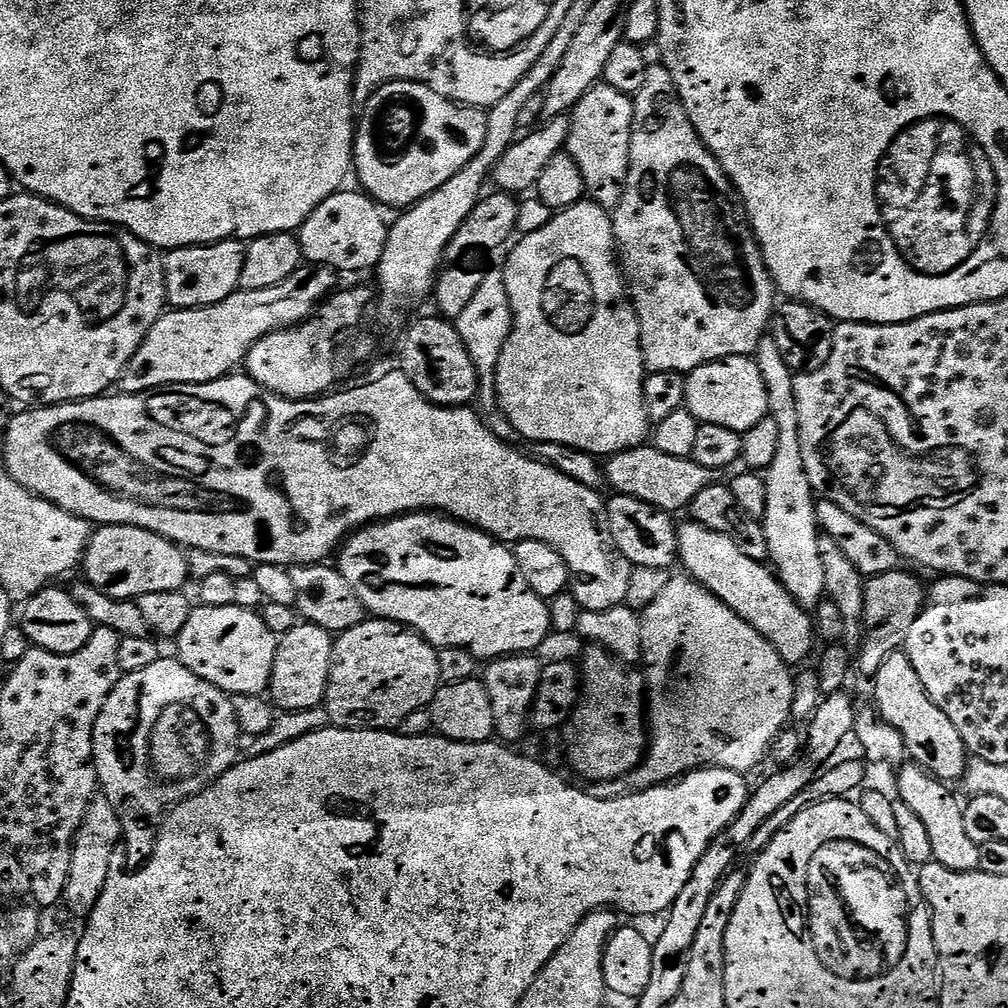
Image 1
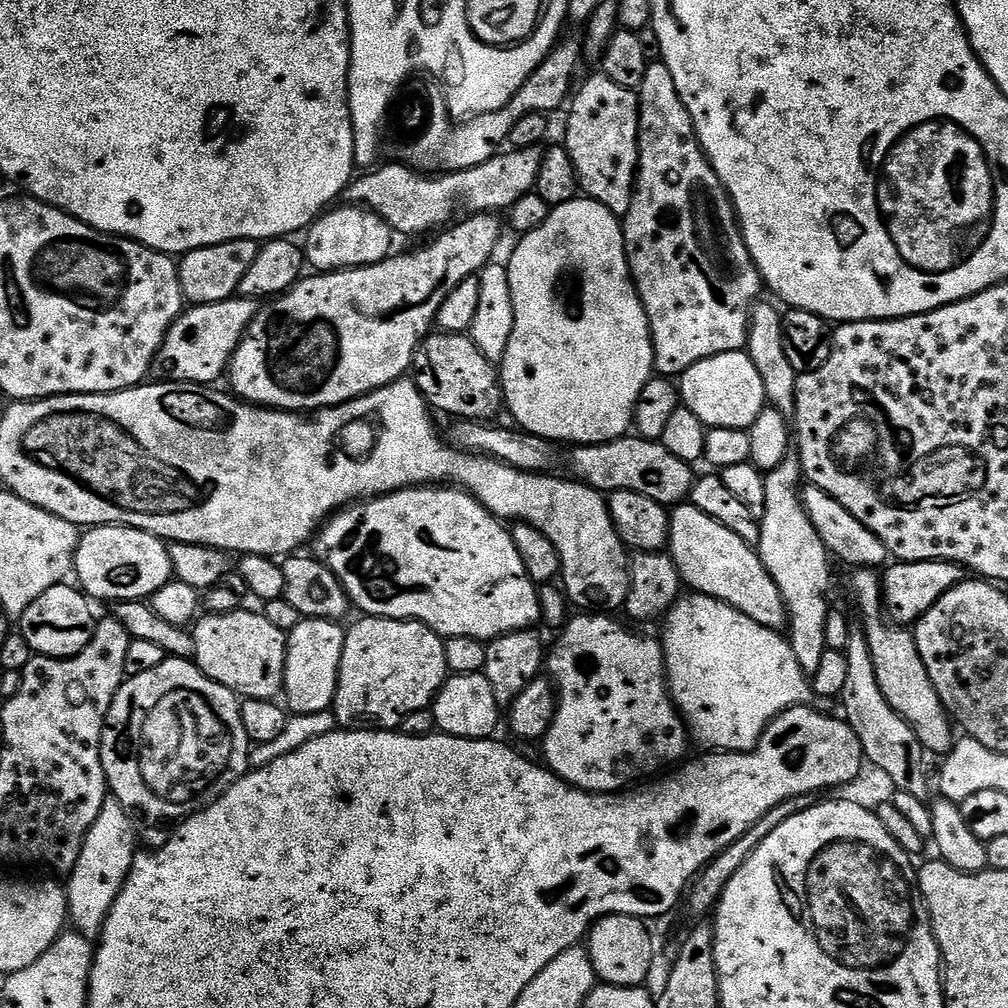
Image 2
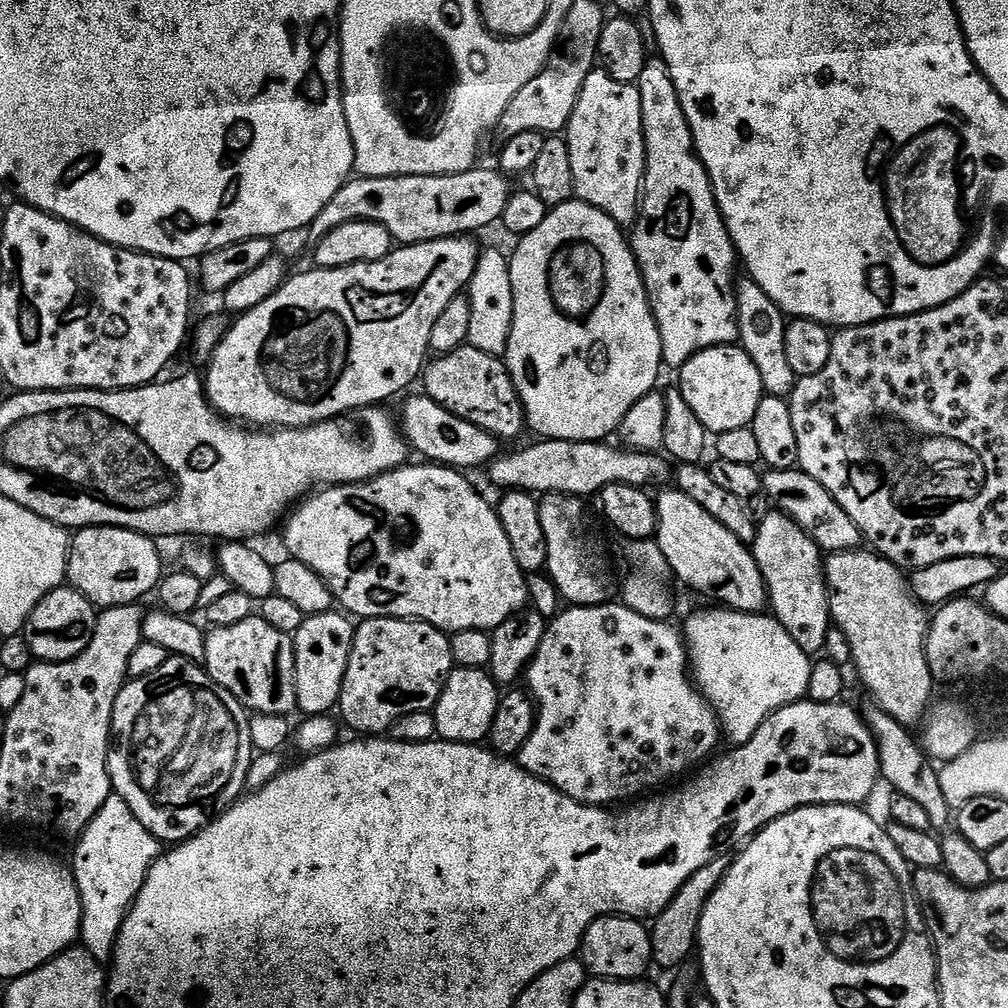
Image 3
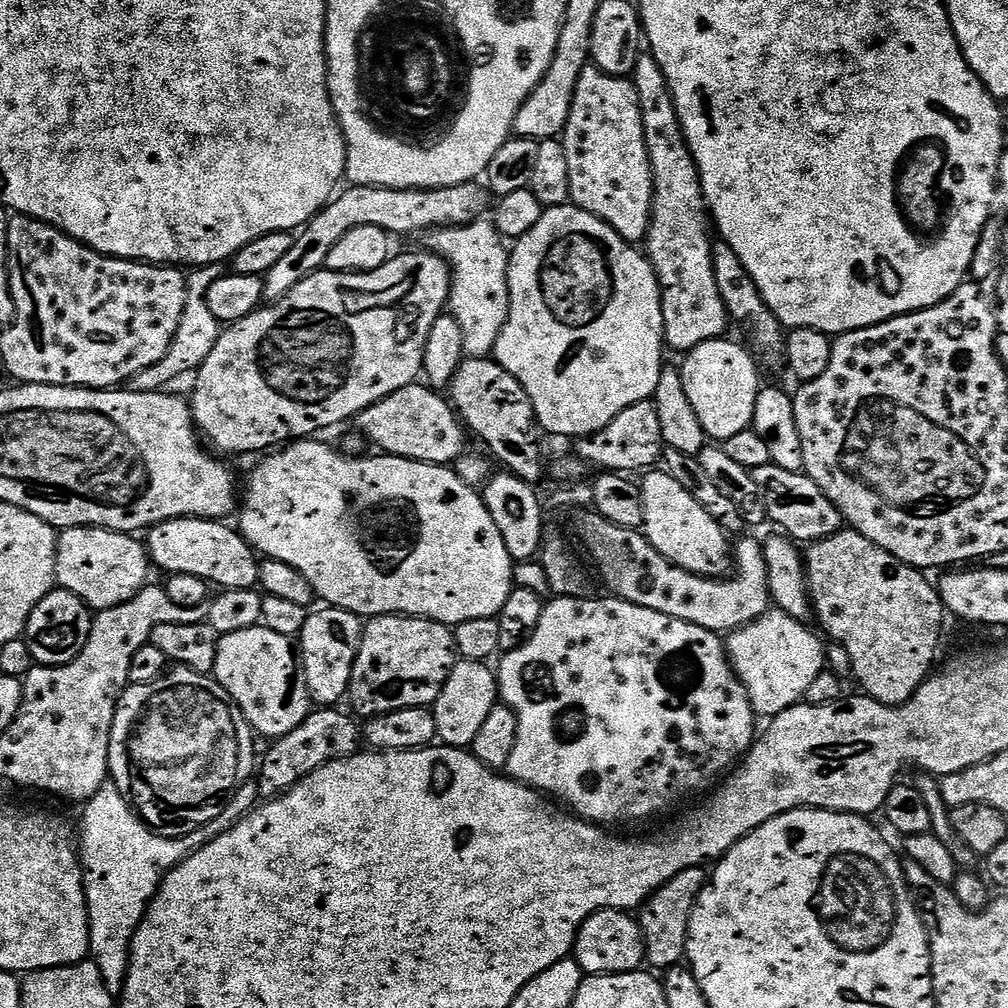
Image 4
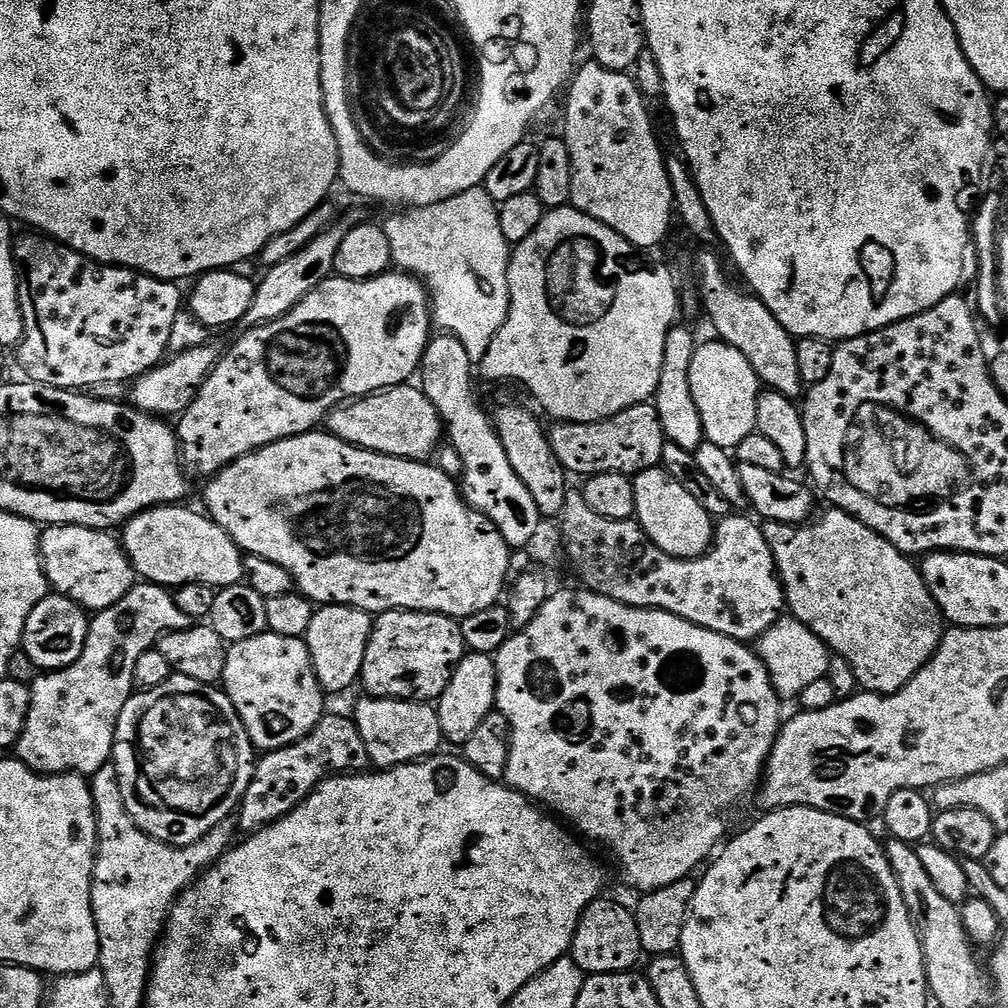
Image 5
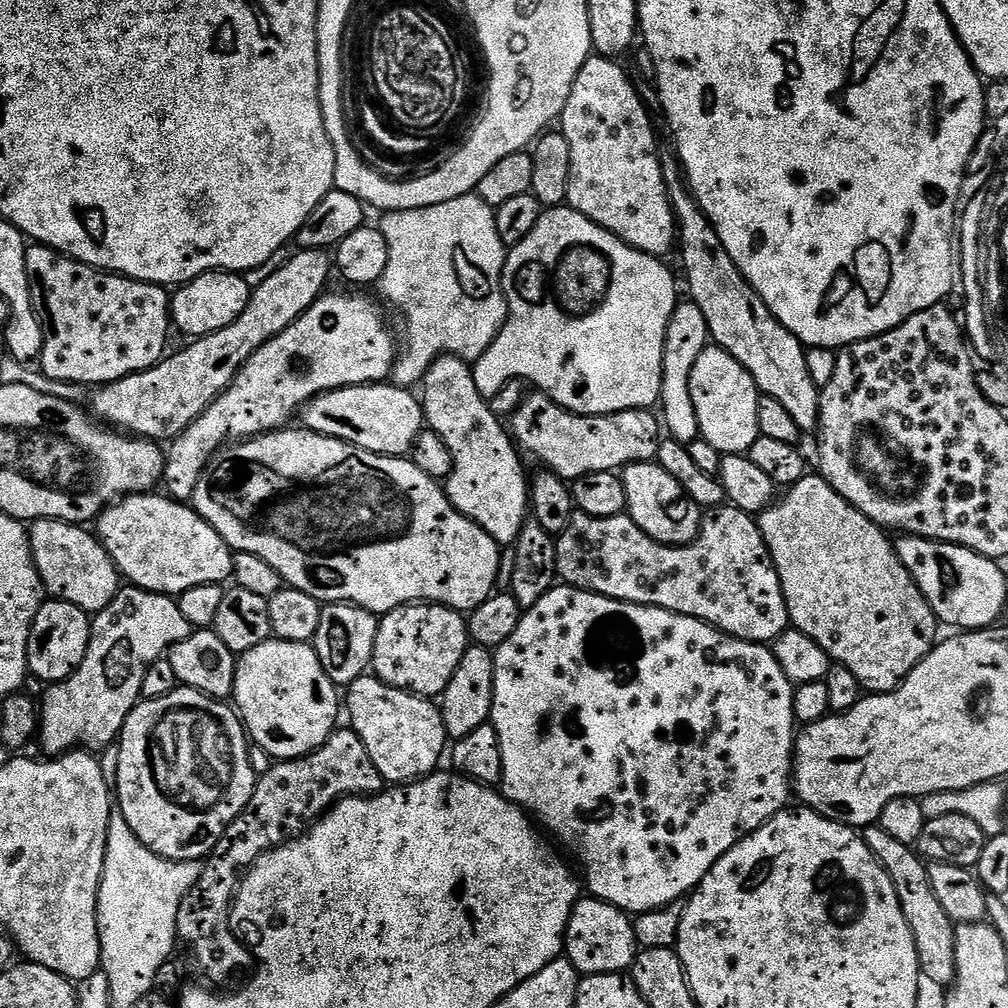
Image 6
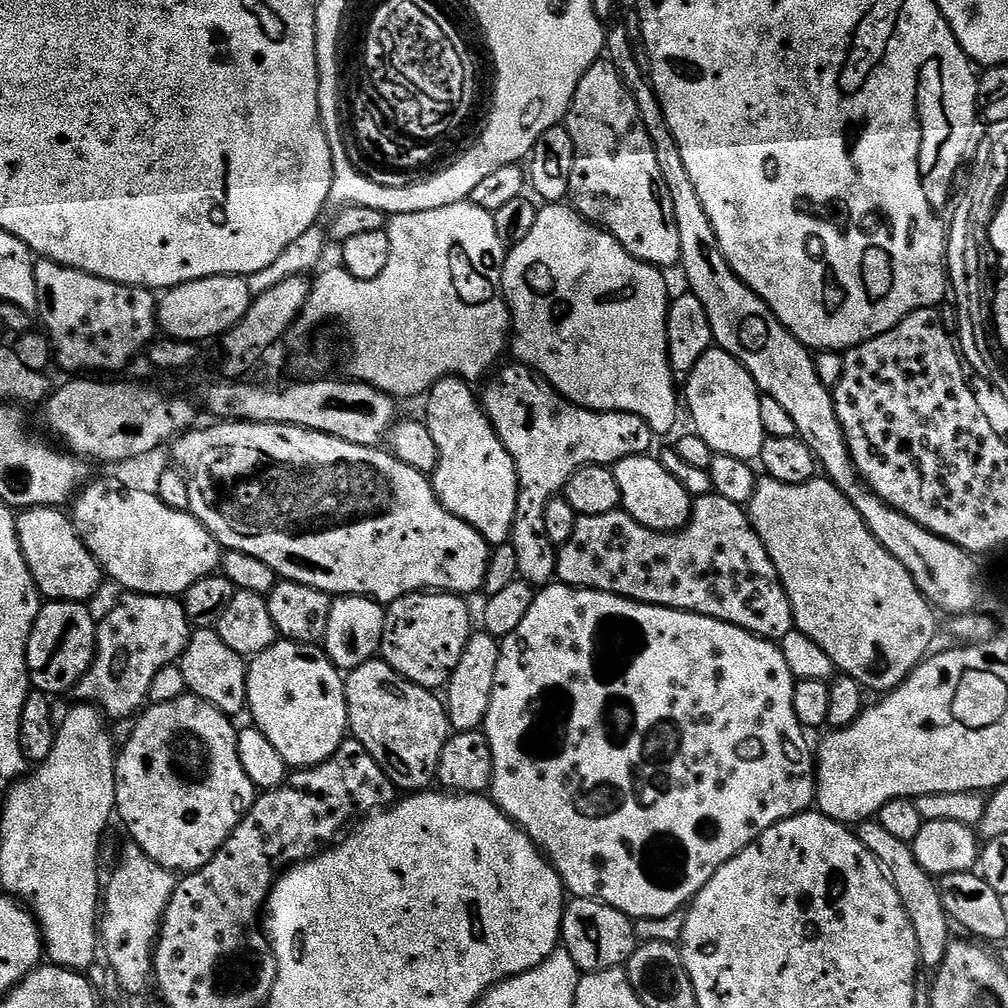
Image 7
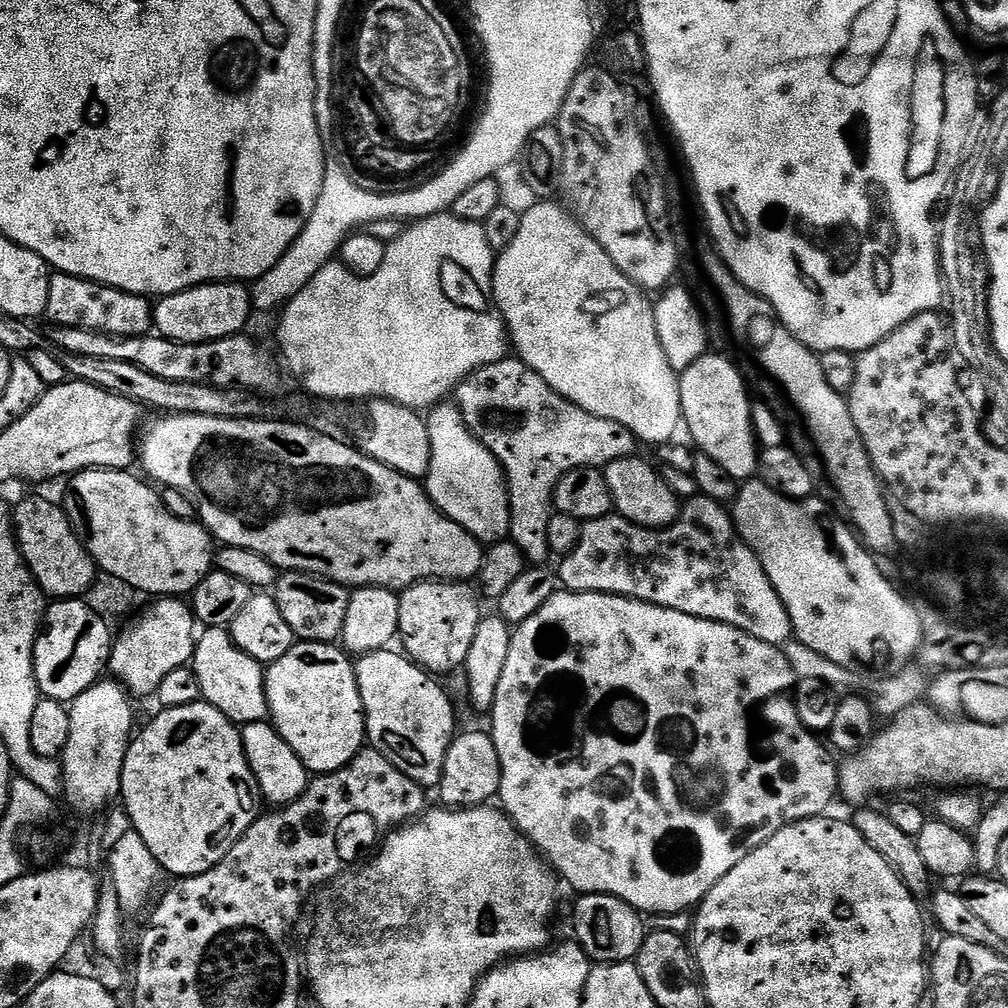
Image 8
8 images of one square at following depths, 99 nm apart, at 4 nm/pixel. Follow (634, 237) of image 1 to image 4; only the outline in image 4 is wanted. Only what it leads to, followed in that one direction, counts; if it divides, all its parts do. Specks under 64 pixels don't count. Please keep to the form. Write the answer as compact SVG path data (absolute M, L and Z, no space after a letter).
M641 54L636 63L636 68L630 77L632 84L636 88L638 94L638 106L642 114L642 130L644 131L644 141L648 147L648 161L652 167L652 221L648 227L646 237L646 255L648 261L652 263L652 268L656 271L656 277L660 283L660 297L662 298L662 318L664 319L664 343L669 349L677 348L680 354L687 354L690 349L698 347L702 342L707 340L718 340L725 335L724 332L730 325L730 317L726 306L722 302L722 294L718 294L718 286L714 282L714 262L712 261L713 237L708 237L708 228L710 232L710 216L706 211L704 203L704 191L700 185L700 172L696 169L696 160L692 157L692 151L688 149L688 139L684 136L684 127L680 125L680 119L676 113L676 103L672 97L671 90L668 89L666 78L662 74L662 70L658 66L658 62L651 54Z

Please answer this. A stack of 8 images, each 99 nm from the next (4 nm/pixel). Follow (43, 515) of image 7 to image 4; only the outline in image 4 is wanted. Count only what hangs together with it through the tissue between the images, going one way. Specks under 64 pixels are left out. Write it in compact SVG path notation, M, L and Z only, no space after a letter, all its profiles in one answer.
M66 528L56 542L56 582L70 594L83 600L92 610L113 608L138 594L149 583L150 561L145 545L136 541L135 535L111 532L108 528Z

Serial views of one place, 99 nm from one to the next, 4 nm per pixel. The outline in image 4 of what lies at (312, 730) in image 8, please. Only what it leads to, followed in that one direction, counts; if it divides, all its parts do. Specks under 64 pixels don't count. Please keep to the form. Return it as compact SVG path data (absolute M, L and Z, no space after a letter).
M263 626L234 630L234 634L221 636L214 679L240 707L257 737L275 738L290 734L294 726L302 726L313 707L304 665L300 663L293 637L274 634L274 630Z

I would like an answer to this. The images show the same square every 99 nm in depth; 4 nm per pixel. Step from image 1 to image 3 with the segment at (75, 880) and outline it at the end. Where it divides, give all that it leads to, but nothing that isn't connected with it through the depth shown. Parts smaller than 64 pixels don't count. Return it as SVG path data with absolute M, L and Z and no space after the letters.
M115 794L106 798L75 844L76 853L70 867L82 906L79 943L96 960L108 962L112 959L120 926L136 901L146 874L162 854L162 844L138 822L138 818L134 818L123 798Z

